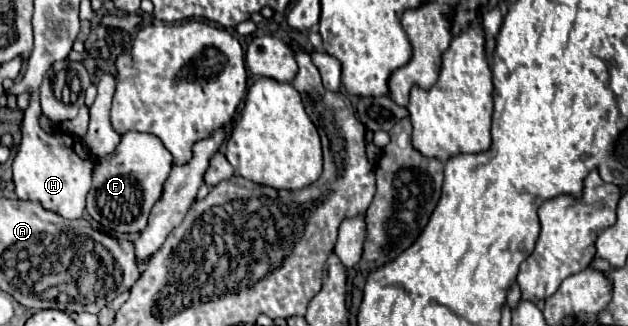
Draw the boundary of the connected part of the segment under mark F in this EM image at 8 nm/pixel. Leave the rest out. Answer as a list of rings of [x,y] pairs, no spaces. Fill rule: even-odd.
[[[125,131],[117,149],[95,161],[93,181],[87,195],[87,213],[113,233],[141,233],[149,219],[149,211],[157,199],[161,199],[171,165],[173,155],[169,155],[161,139],[149,133]]]

